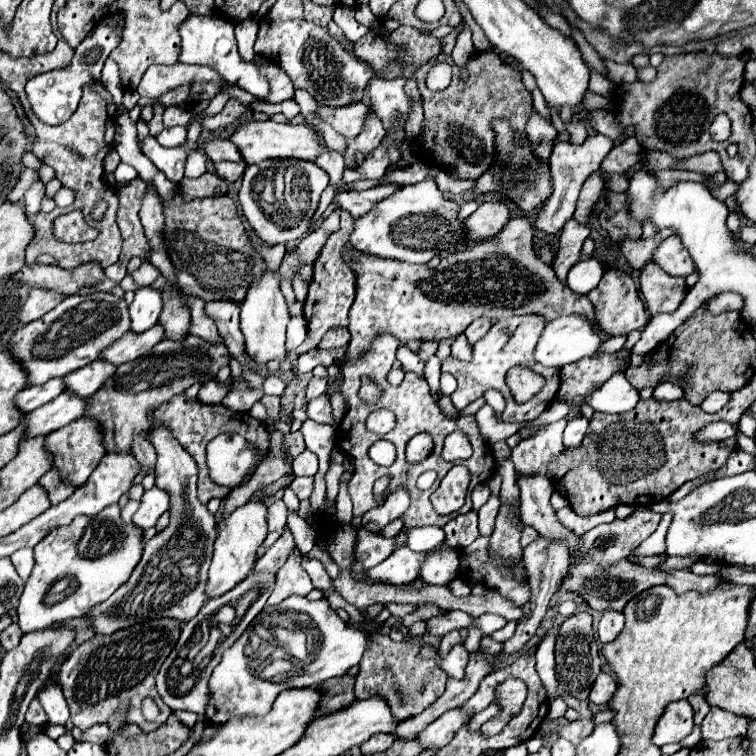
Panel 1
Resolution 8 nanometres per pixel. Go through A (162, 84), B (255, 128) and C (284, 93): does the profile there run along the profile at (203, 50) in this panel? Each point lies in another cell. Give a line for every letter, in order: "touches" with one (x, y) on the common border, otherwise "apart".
A: touches (203, 65)
B: apart
C: touches (267, 79)

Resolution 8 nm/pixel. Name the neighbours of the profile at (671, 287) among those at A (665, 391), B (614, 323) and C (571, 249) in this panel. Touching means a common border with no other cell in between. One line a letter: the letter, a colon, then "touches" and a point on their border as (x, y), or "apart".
A: apart
B: touches (643, 301)
C: apart

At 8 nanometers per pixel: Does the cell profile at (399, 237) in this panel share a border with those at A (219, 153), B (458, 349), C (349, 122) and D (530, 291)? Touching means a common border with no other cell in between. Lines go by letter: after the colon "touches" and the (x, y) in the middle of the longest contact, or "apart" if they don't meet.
A: apart
B: apart
C: apart
D: touches (385, 257)

